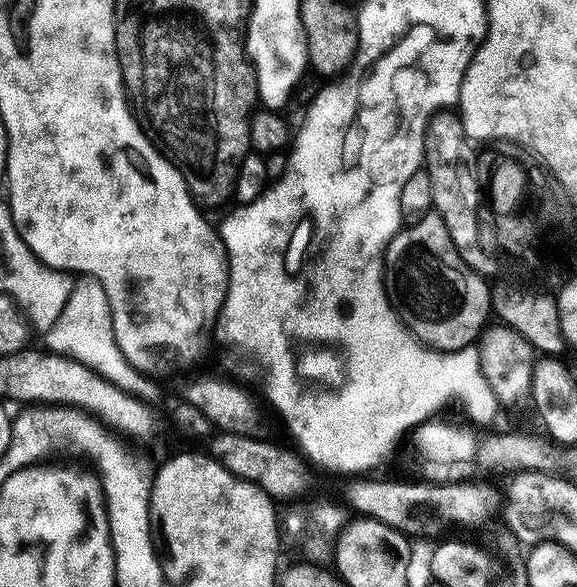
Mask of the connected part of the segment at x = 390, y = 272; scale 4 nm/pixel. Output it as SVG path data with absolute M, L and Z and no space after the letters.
M437 211L402 226L385 250L383 274L389 304L405 328L434 351L458 351L476 344L490 322L490 284L459 257Z

